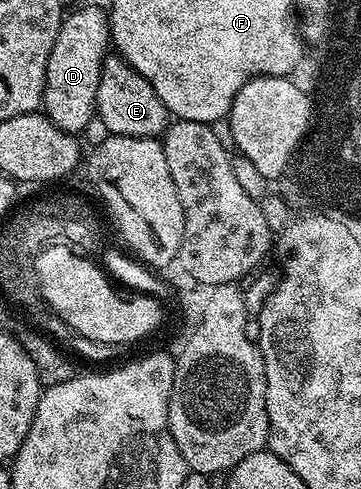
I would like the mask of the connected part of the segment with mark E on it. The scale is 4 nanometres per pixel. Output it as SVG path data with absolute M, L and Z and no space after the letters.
M108 55L102 64L100 87L96 87L97 120L102 120L107 134L115 137L153 137L161 138L166 132L172 117L167 113L160 95L152 91L152 83L144 79L122 57Z

